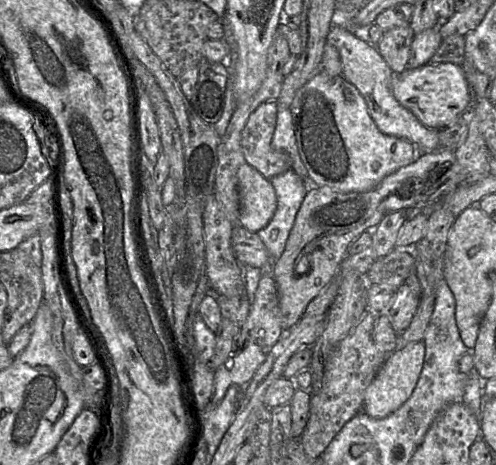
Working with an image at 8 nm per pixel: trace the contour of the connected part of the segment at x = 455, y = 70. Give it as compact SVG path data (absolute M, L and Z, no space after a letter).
M428 63L395 74L392 80L392 92L398 102L410 110L422 124L434 129L442 129L452 124L471 101L463 67L453 63Z

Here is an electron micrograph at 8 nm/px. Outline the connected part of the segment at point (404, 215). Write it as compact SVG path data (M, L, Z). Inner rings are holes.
M402 209L392 212L386 215L372 230L373 248L376 259L387 255L395 248L400 228L416 211Z

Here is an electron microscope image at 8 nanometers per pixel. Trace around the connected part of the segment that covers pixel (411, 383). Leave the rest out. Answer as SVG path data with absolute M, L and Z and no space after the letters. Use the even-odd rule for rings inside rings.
M418 341L391 352L365 390L362 411L374 419L382 419L403 405L418 382L424 364L425 350L424 342Z

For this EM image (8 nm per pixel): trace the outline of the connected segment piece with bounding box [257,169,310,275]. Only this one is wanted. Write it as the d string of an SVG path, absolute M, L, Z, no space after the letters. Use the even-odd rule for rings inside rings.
M289 169L285 173L274 176L270 179L271 184L273 185L276 196L277 196L277 209L267 224L266 227L257 232L260 239L263 241L264 245L267 248L269 253L270 262L265 266L262 266L262 274L271 274L272 267L276 260L282 255L284 248L286 246L290 231L293 227L296 214L303 202L304 197L306 196L308 189L310 188L308 184L292 169Z

